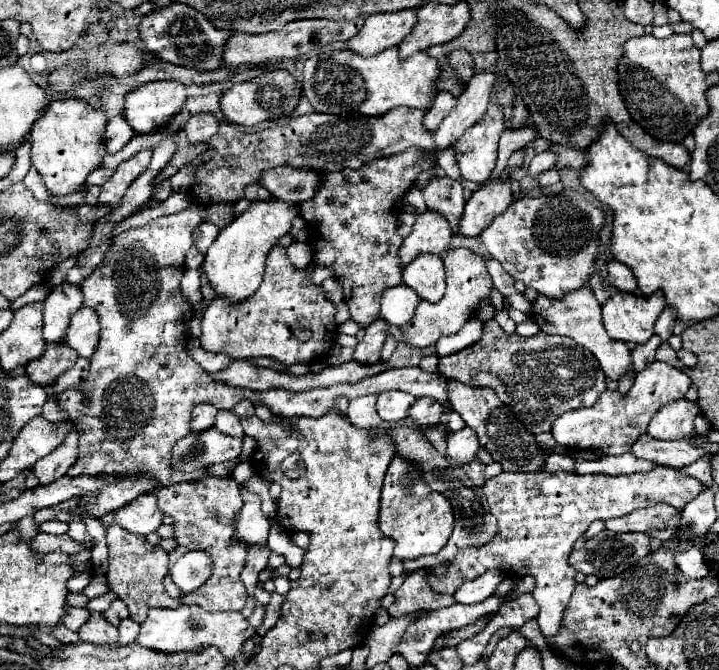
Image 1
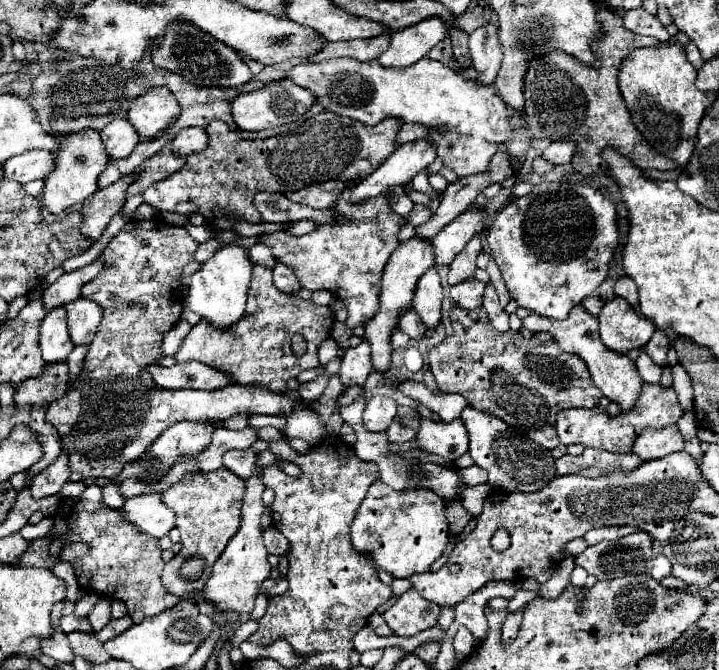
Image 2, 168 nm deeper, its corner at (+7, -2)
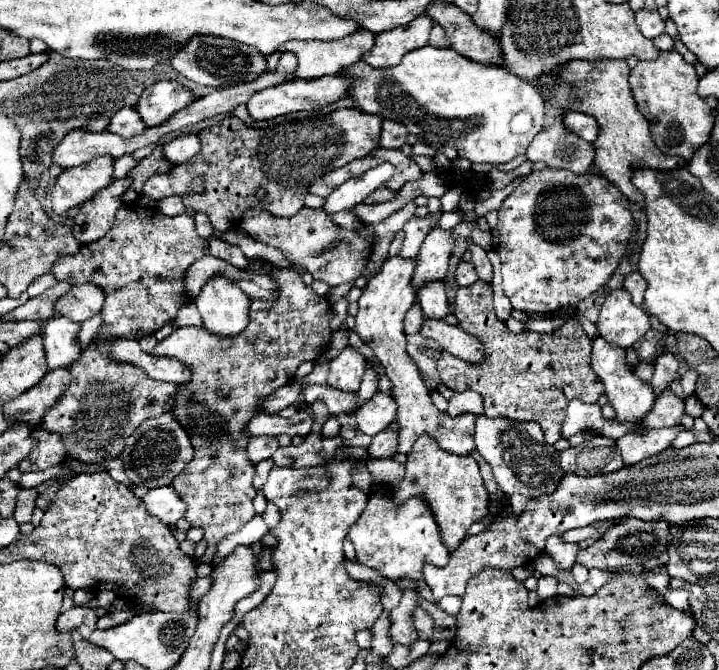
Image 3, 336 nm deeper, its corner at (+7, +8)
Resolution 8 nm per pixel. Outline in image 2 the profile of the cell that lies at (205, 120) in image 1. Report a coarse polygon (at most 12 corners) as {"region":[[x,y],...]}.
{"region":[[184,128],[172,146],[178,156],[204,150],[206,128]]}

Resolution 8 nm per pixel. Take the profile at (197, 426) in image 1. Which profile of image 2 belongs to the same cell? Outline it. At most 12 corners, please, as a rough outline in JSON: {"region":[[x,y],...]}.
{"region":[[178,422],[118,478],[160,478],[212,442],[214,422]]}

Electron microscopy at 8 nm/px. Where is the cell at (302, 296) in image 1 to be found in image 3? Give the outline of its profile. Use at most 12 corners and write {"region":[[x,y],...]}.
{"region":[[292,268],[242,334],[176,328],[172,416],[194,458],[172,486],[202,562],[256,514],[240,428],[322,358],[330,302]]}

